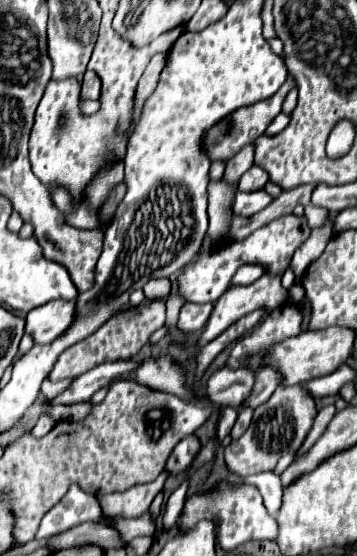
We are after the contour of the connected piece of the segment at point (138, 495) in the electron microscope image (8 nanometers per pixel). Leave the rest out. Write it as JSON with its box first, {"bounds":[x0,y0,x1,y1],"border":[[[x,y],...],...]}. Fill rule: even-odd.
{"bounds":[97,473,167,517],"border":[[[161,473],[153,483],[149,485],[137,485],[123,493],[111,493],[111,495],[97,495],[101,509],[109,517],[141,517],[145,511],[149,511],[151,501],[155,495],[163,489],[167,475]]]}

